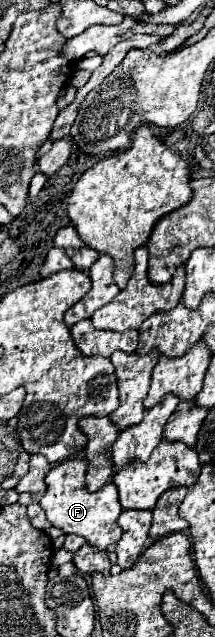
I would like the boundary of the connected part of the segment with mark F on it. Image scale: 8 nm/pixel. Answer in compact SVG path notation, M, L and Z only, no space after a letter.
M69 458L65 462L59 462L53 466L45 478L47 492L39 500L41 508L47 514L47 520L61 528L65 534L79 534L89 544L93 544L99 550L107 550L107 546L119 542L121 528L117 526L117 518L123 512L119 498L117 498L117 486L113 482L107 482L97 492L89 492L85 488L85 470L87 470L85 458Z

